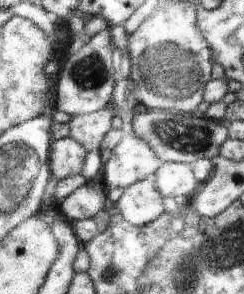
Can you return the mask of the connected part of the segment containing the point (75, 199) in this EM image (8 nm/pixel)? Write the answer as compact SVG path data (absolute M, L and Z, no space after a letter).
M90 182L66 198L57 208L64 218L76 223L97 216L104 210L106 198L111 200L109 195L105 196L97 182Z

